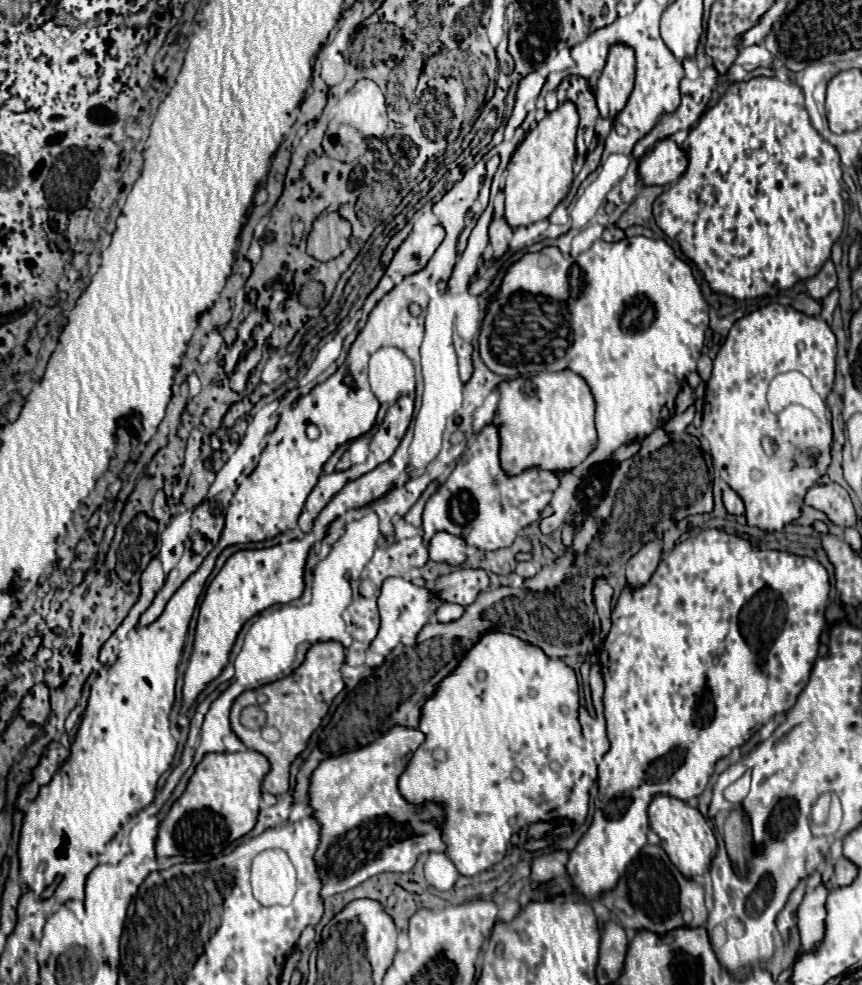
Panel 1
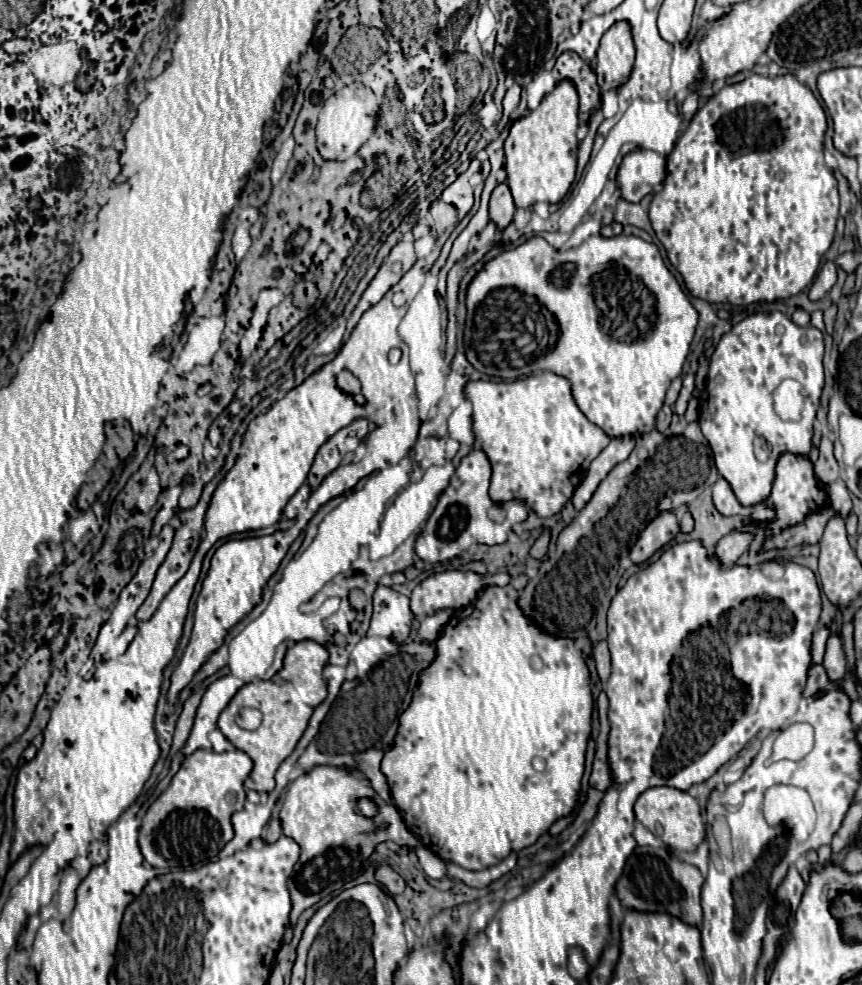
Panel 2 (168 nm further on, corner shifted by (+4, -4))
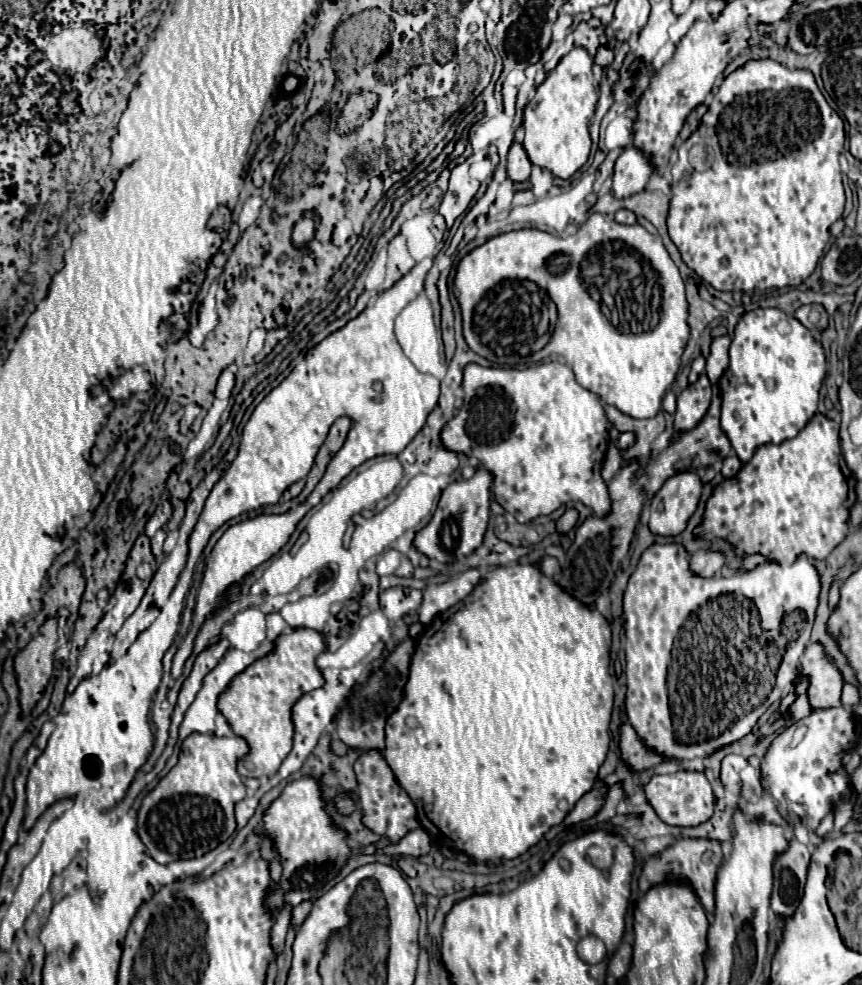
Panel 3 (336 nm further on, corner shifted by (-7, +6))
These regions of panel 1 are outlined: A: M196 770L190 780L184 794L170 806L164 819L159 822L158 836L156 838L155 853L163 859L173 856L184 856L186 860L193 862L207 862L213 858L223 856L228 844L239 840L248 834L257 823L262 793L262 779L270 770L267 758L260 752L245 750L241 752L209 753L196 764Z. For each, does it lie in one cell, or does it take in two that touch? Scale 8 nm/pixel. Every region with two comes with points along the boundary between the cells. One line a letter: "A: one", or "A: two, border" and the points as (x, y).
A: one

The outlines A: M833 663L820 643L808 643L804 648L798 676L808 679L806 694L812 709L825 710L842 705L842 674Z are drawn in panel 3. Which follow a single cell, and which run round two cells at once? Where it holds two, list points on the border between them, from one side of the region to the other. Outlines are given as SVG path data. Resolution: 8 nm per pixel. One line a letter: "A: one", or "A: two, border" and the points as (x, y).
A: one

